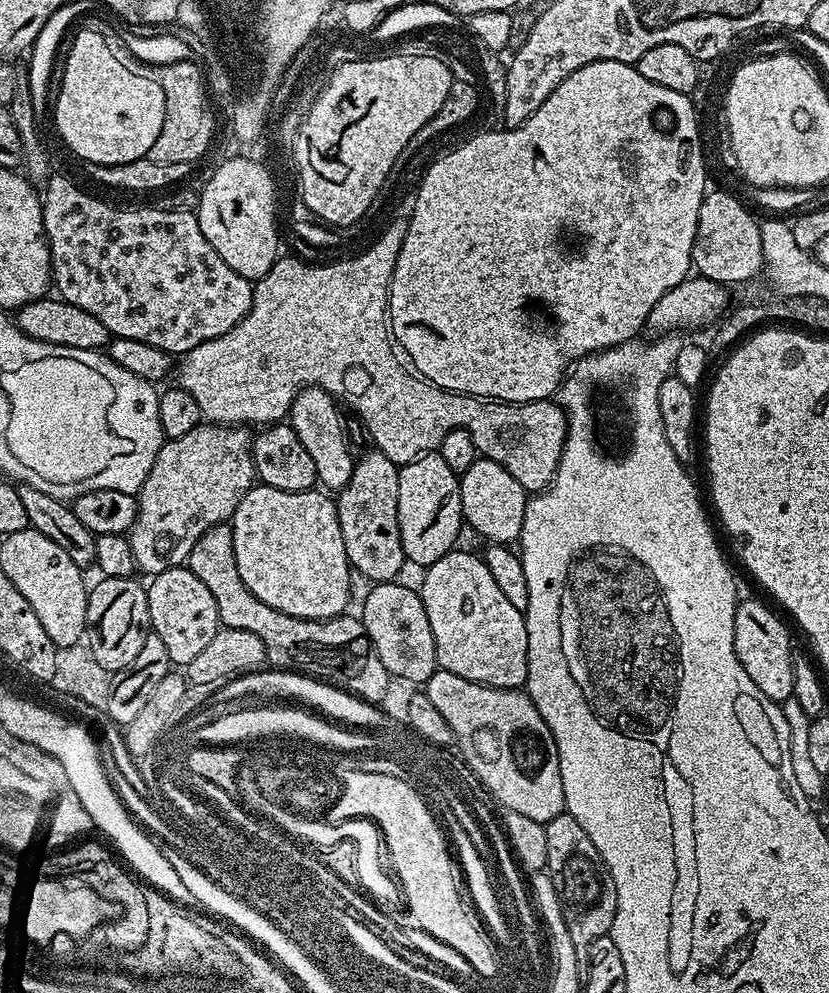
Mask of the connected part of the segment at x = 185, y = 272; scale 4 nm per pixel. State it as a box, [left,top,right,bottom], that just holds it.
[42,175,253,354]

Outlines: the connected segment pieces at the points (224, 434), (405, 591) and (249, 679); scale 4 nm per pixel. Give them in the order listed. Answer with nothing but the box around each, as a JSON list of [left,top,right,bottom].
[[126,422,258,578],[362,582,438,686],[214,670,384,730]]

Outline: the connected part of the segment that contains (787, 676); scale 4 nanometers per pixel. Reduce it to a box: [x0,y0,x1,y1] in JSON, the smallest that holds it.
[734,599,798,702]

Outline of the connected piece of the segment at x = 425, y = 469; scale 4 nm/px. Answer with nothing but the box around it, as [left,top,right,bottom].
[398,451,464,566]

